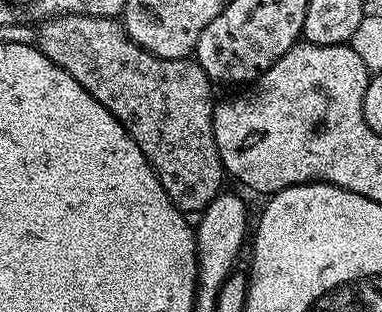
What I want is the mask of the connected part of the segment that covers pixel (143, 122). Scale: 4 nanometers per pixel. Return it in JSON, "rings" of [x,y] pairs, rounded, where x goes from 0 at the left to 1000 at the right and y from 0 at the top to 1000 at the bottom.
{"rings":[[[147,51],[105,80],[107,170],[175,224],[343,429],[469,676],[524,686],[594,577],[558,413],[560,272],[513,189],[419,192],[338,122],[304,61]]]}

